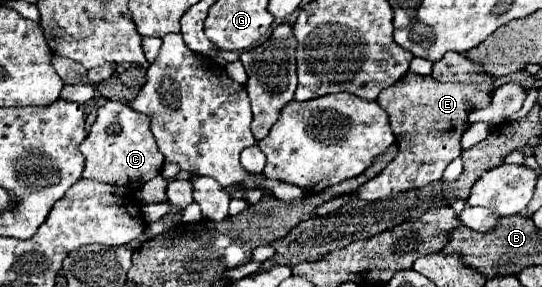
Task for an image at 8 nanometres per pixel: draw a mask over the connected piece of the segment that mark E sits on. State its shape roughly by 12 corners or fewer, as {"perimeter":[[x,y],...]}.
{"perimeter":[[408,72],[376,102],[398,156],[350,196],[372,202],[440,180],[462,154],[468,112],[480,84]]}

